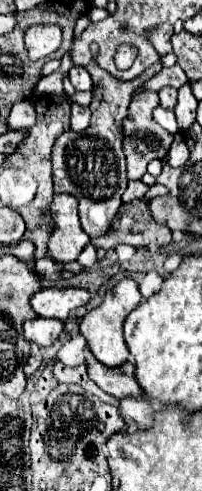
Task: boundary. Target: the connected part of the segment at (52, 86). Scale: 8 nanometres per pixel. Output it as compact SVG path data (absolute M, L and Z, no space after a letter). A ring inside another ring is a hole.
M65 53L65 55L61 57L61 66L59 69L51 75L40 79L35 87L36 91L40 95L49 95L51 93L62 95L64 93L63 78L71 67L73 67L73 63L71 63L71 53Z

